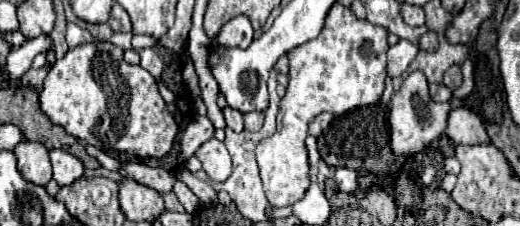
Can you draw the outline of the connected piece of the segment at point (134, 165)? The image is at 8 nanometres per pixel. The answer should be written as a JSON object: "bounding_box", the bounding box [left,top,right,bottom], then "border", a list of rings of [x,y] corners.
{"bounding_box":[118,162,174,194],"border":[[[124,162],[118,172],[122,174],[122,178],[136,180],[138,184],[154,188],[160,194],[172,192],[172,186],[174,186],[174,174],[164,170],[164,168],[160,168],[160,166],[158,168],[150,168],[146,164],[142,164],[142,162]]]}

